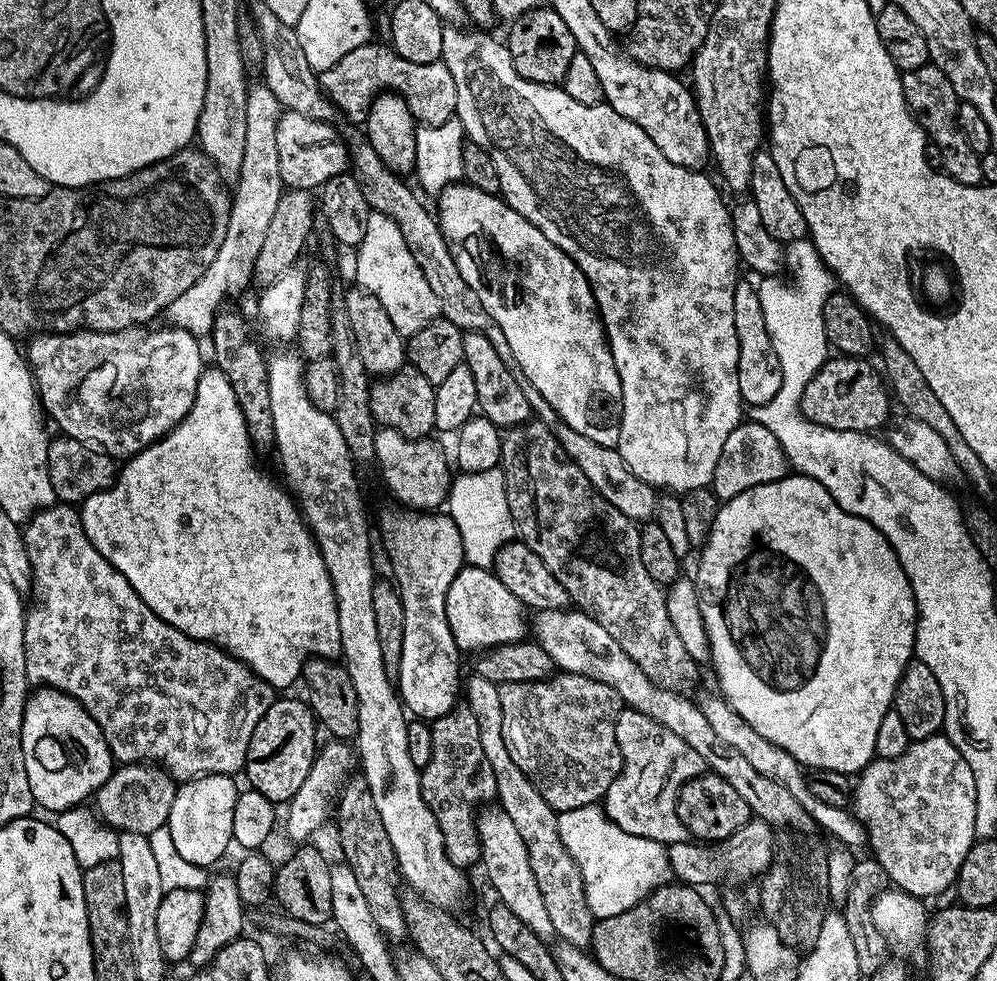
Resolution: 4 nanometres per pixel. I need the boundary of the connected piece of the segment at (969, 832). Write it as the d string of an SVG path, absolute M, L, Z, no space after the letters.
M943 734L911 741L908 749L898 757L885 760L873 758L863 772L855 777L850 811L864 828L870 848L872 844L871 855L880 863L882 870L886 870L889 881L911 896L929 898L947 888L949 891L956 883L956 875L966 854L978 839L974 830L974 770L970 770L970 762L962 758L954 742L950 742Z

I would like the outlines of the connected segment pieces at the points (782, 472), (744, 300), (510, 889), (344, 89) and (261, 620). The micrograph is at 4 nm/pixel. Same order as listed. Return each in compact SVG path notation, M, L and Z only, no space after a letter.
M742 422L730 432L722 446L722 455L715 466L710 489L723 502L754 486L781 480L788 474L789 468L788 458L770 430L755 422Z
M737 283L734 290L734 330L738 334L738 386L741 399L751 407L765 404L782 386L782 370L778 354L774 354L774 346L770 342L770 334L766 330L766 318L762 318L762 302L756 293L757 285Z
M484 806L476 813L476 829L480 839L480 860L488 875L489 886L496 891L495 899L514 910L514 914L518 914L518 918L522 918L522 922L526 922L526 926L530 926L530 930L534 930L541 938L551 937L553 930L550 917L530 868L526 844L522 842L513 819L499 806Z
M369 42L358 46L358 50L350 50L342 62L319 73L319 82L339 115L360 125L367 121L372 99L381 92L397 92L410 106L412 117L421 125L441 124L456 115L458 90L443 59L434 62L406 62L406 58L402 58L384 42Z
M205 367L198 378L194 406L190 406L186 418L178 422L178 426L170 429L162 439L154 441L149 448L144 448L135 456L127 457L125 464L128 465L119 469L112 487L87 496L78 508L80 524L84 527L86 538L90 538L98 554L102 554L102 558L109 560L123 574L126 582L134 586L142 602L146 602L146 606L150 606L150 610L154 610L158 618L162 618L182 634L191 636L193 640L207 640L208 643L223 648L266 681L299 681L304 664L312 657L335 661L342 653L342 630L338 630L338 602L320 547L311 535L306 534L304 513L300 511L293 493L287 487L279 488L260 469L256 456L257 449L253 448L252 439L246 430L246 418L242 418L238 398L234 398L234 389L230 386L226 374L222 374L218 367Z

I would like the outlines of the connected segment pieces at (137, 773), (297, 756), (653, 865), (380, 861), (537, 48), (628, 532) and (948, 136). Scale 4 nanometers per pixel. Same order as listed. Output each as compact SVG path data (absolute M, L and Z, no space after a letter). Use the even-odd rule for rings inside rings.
M155 763L125 764L117 767L109 780L95 792L94 808L99 819L117 833L133 832L149 837L152 831L167 825L177 787L177 781Z
M273 699L258 726L254 726L254 734L250 734L250 746L244 759L242 772L252 783L249 784L251 791L262 794L277 806L287 805L301 789L315 762L318 751L316 730L318 721L303 699Z
M599 803L559 813L557 824L562 845L581 871L586 902L596 920L614 918L614 914L630 910L647 900L655 888L661 888L673 879L667 847L620 829Z
M356 774L344 784L338 796L338 803L334 808L334 822L340 831L340 852L343 863L348 864L350 870L358 878L359 889L362 890L363 897L366 898L370 911L374 914L374 921L381 928L385 937L404 936L408 931L408 923L404 917L404 911L400 905L401 889L396 889L398 882L398 869L396 867L396 855L390 846L390 838L386 838L386 826L382 826L382 818L374 806L374 798L370 794L370 786L366 782L363 774Z
M551 6L535 8L526 14L517 16L511 21L506 37L508 53L512 55L514 70L522 74L530 82L538 82L549 86L563 85L566 70L570 67L570 58L578 50L574 42L574 34L570 34L570 26L558 18L558 14Z
M554 444L552 450L548 454L526 454L528 459L528 466L530 470L530 476L533 479L534 484L534 498L536 502L542 502L542 500L537 500L540 496L552 496L552 500L556 498L556 504L552 502L550 504L550 498L546 498L546 516L542 514L537 514L538 530L540 534L550 534L550 536L556 536L556 544L552 542L552 538L540 538L539 554L542 558L542 562L546 562L546 570L550 570L550 574L554 574L554 578L558 578L558 582L562 582L562 586L568 591L569 601L579 611L586 613L590 618L594 618L594 622L598 622L602 626L606 626L606 631L610 633L610 638L614 638L614 642L618 642L618 646L622 646L622 650L626 650L626 654L629 658L636 663L638 670L642 670L642 674L646 674L646 678L650 678L655 682L660 688L671 688L673 690L684 690L682 688L686 687L688 683L696 676L696 671L698 671L698 665L696 661L690 658L690 654L686 654L686 646L682 646L682 638L678 638L678 630L674 630L674 622L670 622L668 617L668 597L666 595L665 589L655 580L650 578L650 574L646 574L646 566L642 566L642 554L640 553L640 528L638 527L637 521L631 520L626 514L610 504L590 484L590 480L586 478L585 474L582 474L582 470L578 468L574 461L572 461L566 454L566 450L562 448L560 444Z
M931 62L922 65L918 70L910 70L901 75L902 90L917 122L924 127L924 134L929 141L940 151L939 163L943 171L947 172L958 182L963 184L979 184L981 153L970 150L970 142L962 134L956 121L956 112L960 109L961 101L956 99L954 86L950 86L950 78L938 70L938 66ZM944 163L944 164L943 164Z

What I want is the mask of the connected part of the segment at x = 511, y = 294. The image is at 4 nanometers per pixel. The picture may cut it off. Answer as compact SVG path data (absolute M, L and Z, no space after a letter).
M461 182L452 184L439 193L438 221L446 246L457 263L458 272L471 290L478 294L482 306L491 313L492 320L502 328L516 359L515 367L538 390L557 412L561 421L578 434L598 442L601 446L616 448L620 443L622 418L622 382L614 366L604 330L586 274L568 255L538 230L518 210L514 210L499 195L483 193L474 186Z

